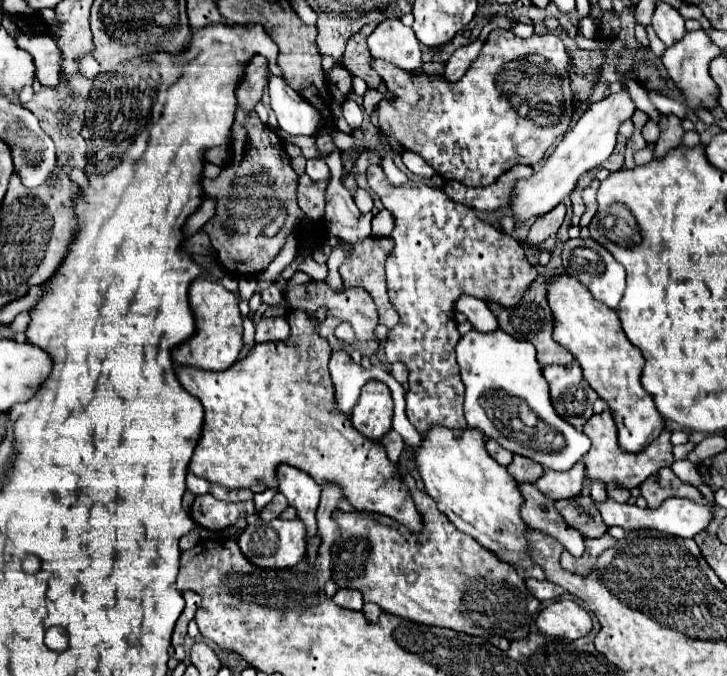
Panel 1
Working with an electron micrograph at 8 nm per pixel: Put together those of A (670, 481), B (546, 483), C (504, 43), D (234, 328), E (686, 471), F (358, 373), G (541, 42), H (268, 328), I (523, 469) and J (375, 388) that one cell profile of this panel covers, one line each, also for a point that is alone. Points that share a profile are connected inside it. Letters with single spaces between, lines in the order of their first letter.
A
B
C G
D
E
F
H
I
J

